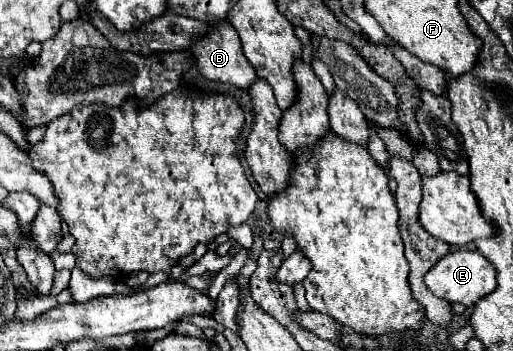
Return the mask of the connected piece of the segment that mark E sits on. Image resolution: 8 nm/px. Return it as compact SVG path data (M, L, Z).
M457 250L457 252L445 254L445 258L441 258L425 274L425 284L437 298L443 298L447 302L461 302L467 308L471 308L479 298L495 290L497 286L495 278L497 278L495 268L491 266L491 262L487 262L487 258L483 258L483 254L479 254L477 250Z

